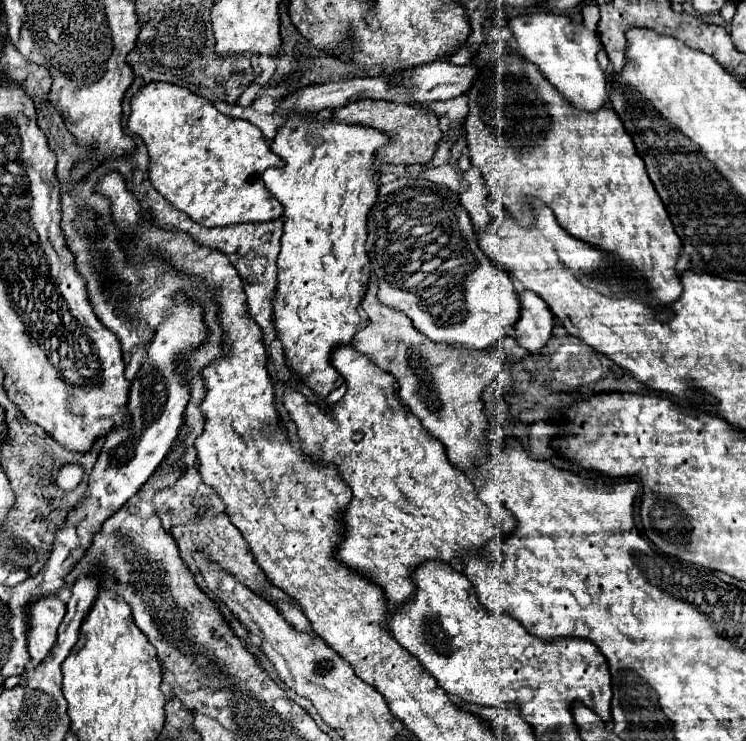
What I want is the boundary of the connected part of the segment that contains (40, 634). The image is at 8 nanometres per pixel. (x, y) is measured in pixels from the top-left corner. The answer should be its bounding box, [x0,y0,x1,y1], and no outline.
[27,595,65,665]

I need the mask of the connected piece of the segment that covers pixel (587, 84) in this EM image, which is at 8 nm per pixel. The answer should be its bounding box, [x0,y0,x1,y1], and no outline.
[507,13,607,111]

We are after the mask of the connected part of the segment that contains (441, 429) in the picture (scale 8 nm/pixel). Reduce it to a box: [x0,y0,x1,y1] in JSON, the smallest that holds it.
[351,273,505,473]

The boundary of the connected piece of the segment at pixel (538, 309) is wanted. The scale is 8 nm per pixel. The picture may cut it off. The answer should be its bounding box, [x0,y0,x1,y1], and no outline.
[515,291,553,353]

